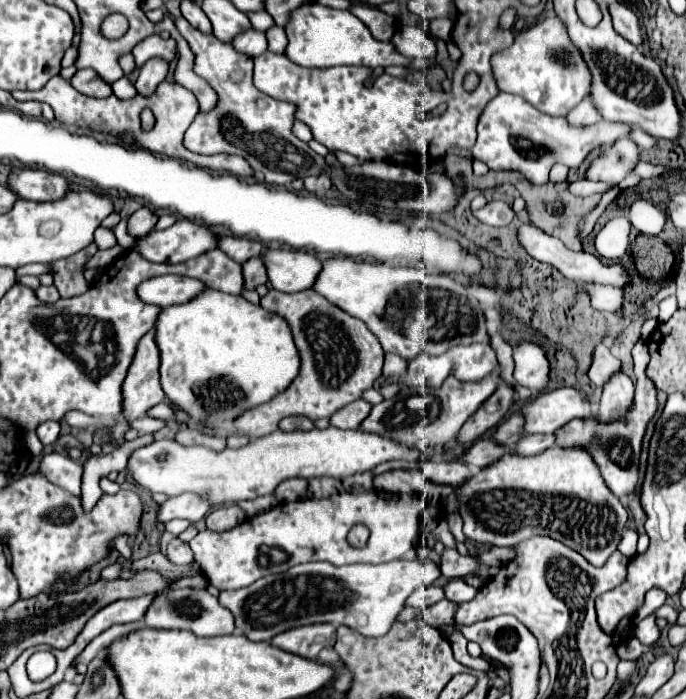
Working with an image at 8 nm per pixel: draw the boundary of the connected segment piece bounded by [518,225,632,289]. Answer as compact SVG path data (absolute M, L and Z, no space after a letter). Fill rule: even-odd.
M522 225L518 231L518 241L520 245L538 261L550 263L552 267L556 267L564 277L572 279L572 281L584 281L584 283L600 283L600 285L612 285L618 289L624 289L626 285L632 283L632 275L630 271L622 265L622 263L604 263L602 259L598 259L596 255L590 255L586 251L570 251L568 247L564 247L564 243L552 235L546 235L544 231L540 231L534 225Z

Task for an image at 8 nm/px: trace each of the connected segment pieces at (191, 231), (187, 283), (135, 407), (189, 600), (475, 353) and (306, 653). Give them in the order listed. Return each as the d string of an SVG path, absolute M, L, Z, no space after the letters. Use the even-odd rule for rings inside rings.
M178 219L172 227L168 227L164 231L152 231L148 237L138 239L138 243L134 247L140 249L140 253L144 253L144 257L148 257L150 261L156 261L156 263L184 263L188 259L200 257L200 255L216 249L218 237L204 225L196 225L190 219Z
M162 275L162 277L152 277L144 281L138 289L140 299L150 305L158 307L170 307L170 305L180 305L196 299L202 291L208 287L192 277L182 277L182 275Z
M152 331L142 337L124 381L124 413L128 421L142 417L152 405L164 399L158 369L160 349L156 345L156 331Z
M176 589L172 593L164 593L156 597L152 609L144 615L146 627L154 629L180 629L190 631L196 637L214 637L214 635L230 635L236 629L234 615L224 609L216 597L212 597L206 589Z
M456 345L456 349L450 349L448 353L442 353L442 355L436 355L436 357L432 357L428 353L420 353L420 357L414 357L412 361L408 361L408 371L398 383L440 387L448 375L454 375L460 381L480 381L496 365L498 365L498 359L496 359L496 353L490 345L466 345L466 347Z
M330 623L304 625L304 627L294 627L276 635L272 639L272 645L278 645L288 653L294 653L306 659L316 659L320 649L332 641L334 633L336 633L336 627Z

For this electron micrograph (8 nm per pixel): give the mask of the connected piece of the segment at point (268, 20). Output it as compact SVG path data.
M265 11L248 13L248 18L250 19L253 28L266 32L275 23L272 17Z

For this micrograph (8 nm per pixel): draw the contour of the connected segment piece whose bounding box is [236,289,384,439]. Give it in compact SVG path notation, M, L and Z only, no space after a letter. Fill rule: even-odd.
M270 289L262 297L260 305L288 321L302 357L302 367L300 377L296 377L284 393L278 393L272 401L260 405L260 409L252 409L252 413L244 413L244 417L236 419L236 429L250 439L278 431L278 423L290 415L304 415L308 419L332 417L332 413L340 411L348 403L362 399L362 393L382 375L384 351L378 337L370 333L360 319L350 317L314 289L298 293Z

